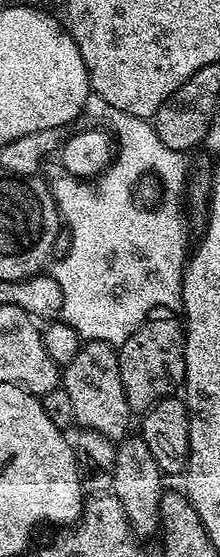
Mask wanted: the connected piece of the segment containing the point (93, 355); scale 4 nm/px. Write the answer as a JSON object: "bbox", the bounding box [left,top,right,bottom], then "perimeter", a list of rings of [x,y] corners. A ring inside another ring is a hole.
{"bbox":[60,340,132,442],"perimeter":[[[99,340],[85,341],[76,358],[72,358],[72,362],[65,365],[60,376],[60,386],[68,390],[74,422],[79,429],[96,430],[96,434],[104,434],[104,438],[115,442],[126,439],[131,431],[132,413],[128,398],[124,398],[124,382],[120,382],[120,366],[115,345]]]}

